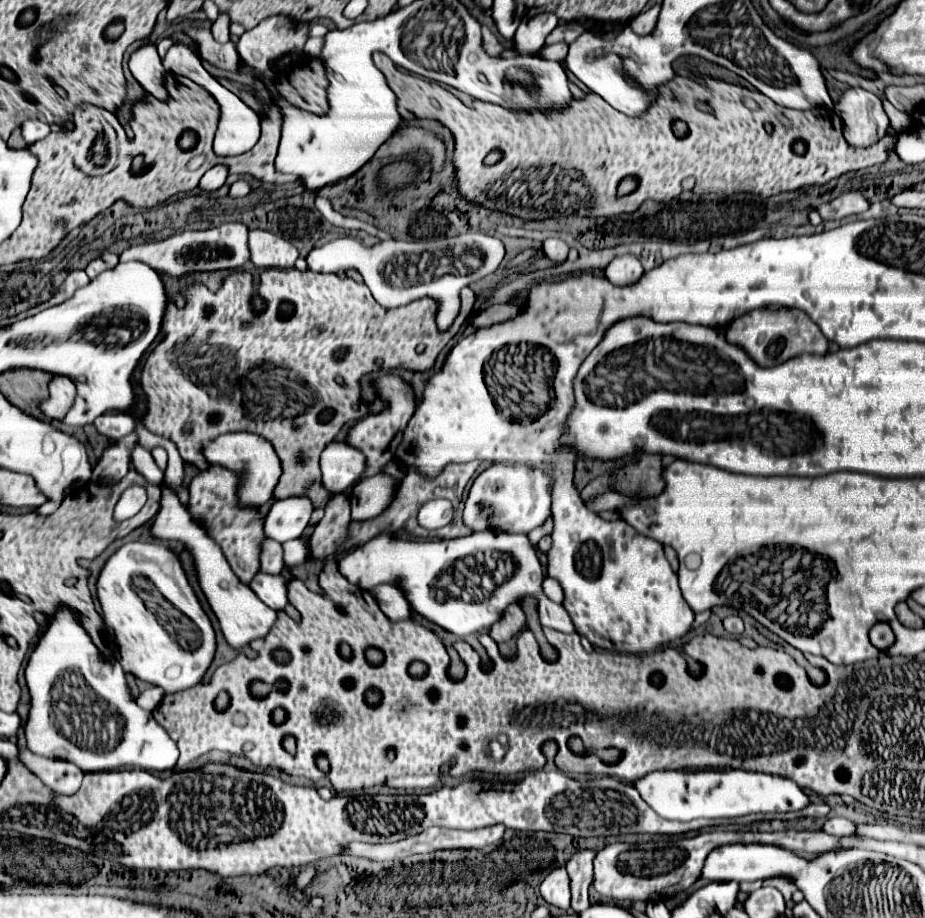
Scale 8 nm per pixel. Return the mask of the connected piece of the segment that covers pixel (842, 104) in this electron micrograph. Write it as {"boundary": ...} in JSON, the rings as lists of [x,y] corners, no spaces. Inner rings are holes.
{"boundary":[[[851,87],[835,103],[833,111],[843,121],[843,137],[853,147],[869,147],[887,133],[887,113],[877,95]]]}

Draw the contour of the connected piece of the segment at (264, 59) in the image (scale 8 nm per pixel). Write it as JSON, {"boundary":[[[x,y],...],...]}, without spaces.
{"boundary":[[[275,15],[245,31],[237,41],[237,53],[249,65],[265,71],[279,57],[291,51],[303,51],[305,41],[307,23],[297,23],[289,17]]]}

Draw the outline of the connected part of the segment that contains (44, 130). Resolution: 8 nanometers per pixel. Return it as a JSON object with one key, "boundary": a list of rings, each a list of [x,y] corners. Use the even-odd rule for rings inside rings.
{"boundary":[[[37,119],[25,121],[21,125],[21,129],[23,129],[23,137],[25,137],[27,145],[37,143],[37,141],[41,141],[41,139],[45,139],[49,135],[49,125],[43,123],[43,121],[37,121]]]}

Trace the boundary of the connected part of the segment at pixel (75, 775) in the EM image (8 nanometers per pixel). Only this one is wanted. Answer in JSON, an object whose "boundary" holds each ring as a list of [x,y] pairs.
{"boundary":[[[19,737],[17,745],[19,745],[21,761],[49,789],[53,789],[55,793],[61,793],[61,795],[73,795],[79,789],[81,779],[83,779],[83,771],[79,767],[75,767],[73,763],[67,763],[67,761],[57,761],[57,759],[53,761],[53,759],[45,759],[45,757],[35,757],[25,747],[25,737]]]}

